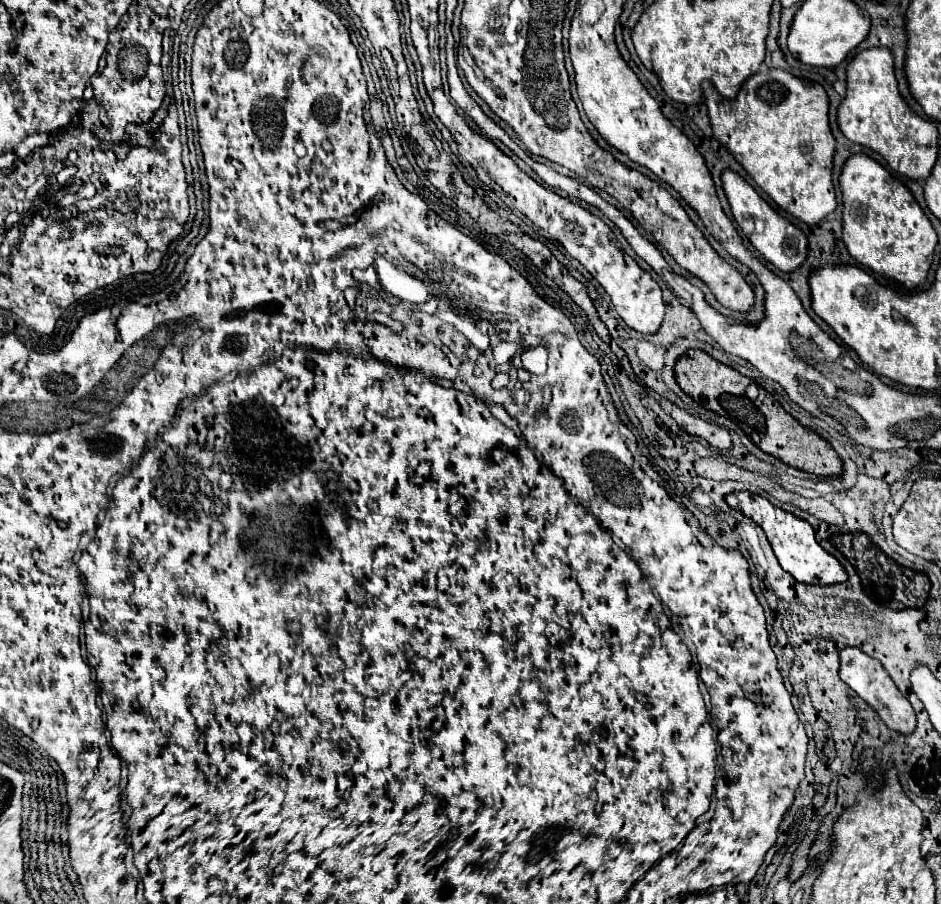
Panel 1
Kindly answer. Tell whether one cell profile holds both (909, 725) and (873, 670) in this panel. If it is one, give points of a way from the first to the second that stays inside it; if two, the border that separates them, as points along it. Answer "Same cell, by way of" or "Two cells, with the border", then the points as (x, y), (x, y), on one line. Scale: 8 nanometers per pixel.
Same cell, by way of (885, 698)

